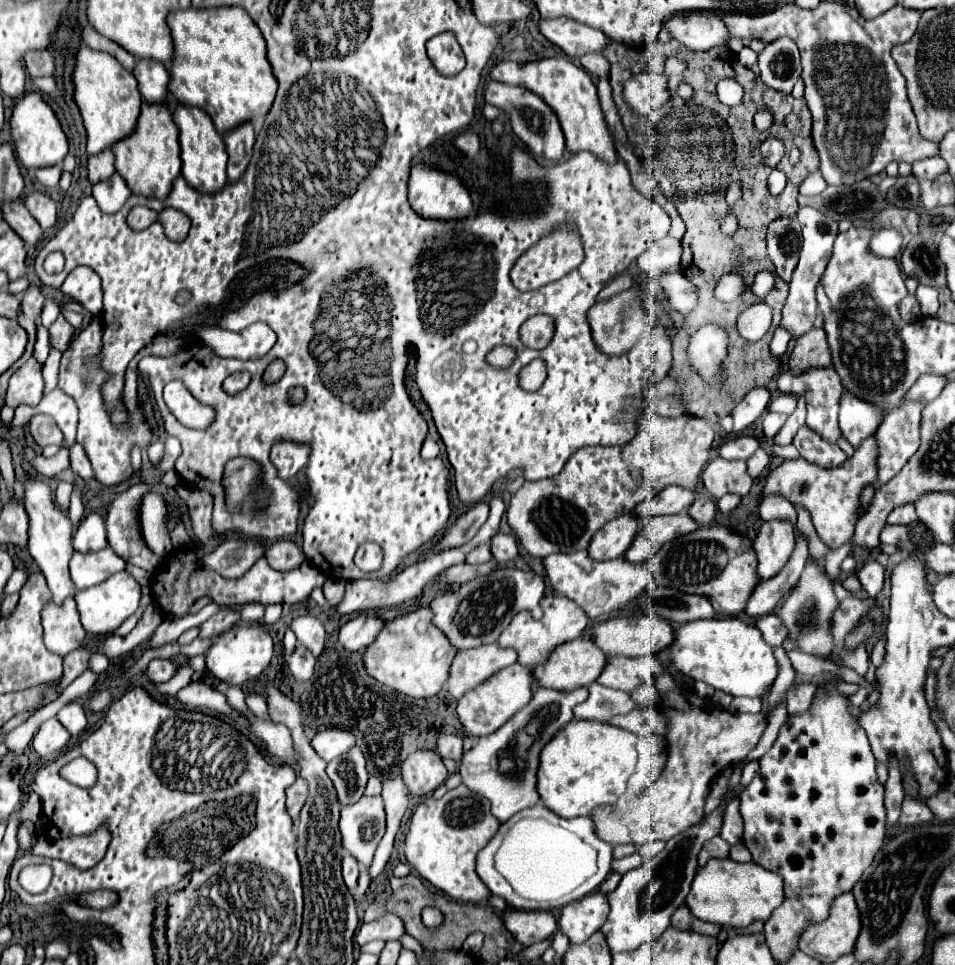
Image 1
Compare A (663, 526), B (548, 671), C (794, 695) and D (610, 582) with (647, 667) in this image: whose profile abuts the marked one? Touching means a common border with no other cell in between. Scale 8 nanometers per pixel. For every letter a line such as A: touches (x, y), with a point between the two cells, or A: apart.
A: apart
B: touches (603, 670)
C: apart
D: apart

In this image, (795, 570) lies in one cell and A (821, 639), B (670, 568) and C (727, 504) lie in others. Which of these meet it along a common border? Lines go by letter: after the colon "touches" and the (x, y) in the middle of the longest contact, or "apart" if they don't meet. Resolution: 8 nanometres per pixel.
A: touches (794, 585)
B: touches (750, 596)
C: apart

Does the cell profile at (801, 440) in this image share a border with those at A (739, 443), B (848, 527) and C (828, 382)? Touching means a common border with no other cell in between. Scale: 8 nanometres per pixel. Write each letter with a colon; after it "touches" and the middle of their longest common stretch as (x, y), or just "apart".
A: apart
B: touches (819, 464)
C: touches (819, 434)

